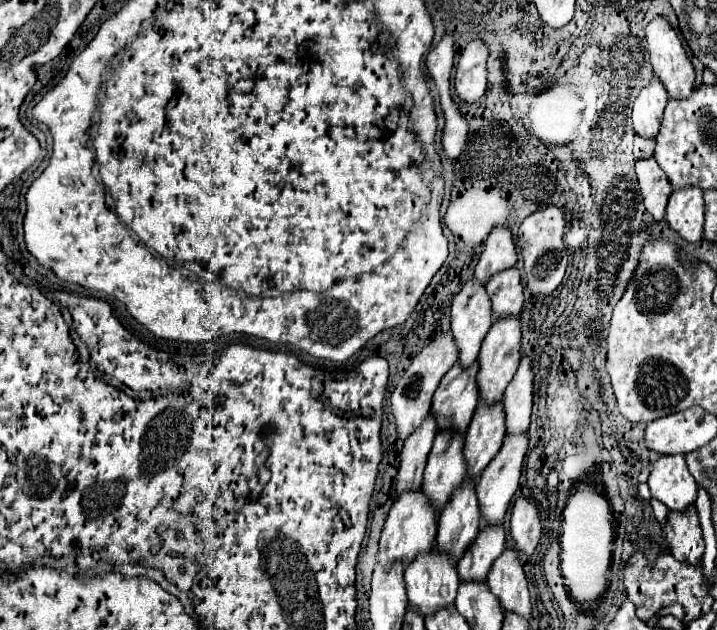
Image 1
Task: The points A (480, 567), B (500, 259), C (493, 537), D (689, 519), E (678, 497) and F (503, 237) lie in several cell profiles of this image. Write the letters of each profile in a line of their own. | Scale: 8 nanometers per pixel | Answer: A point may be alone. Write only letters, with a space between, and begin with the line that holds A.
A C
B F
D
E

